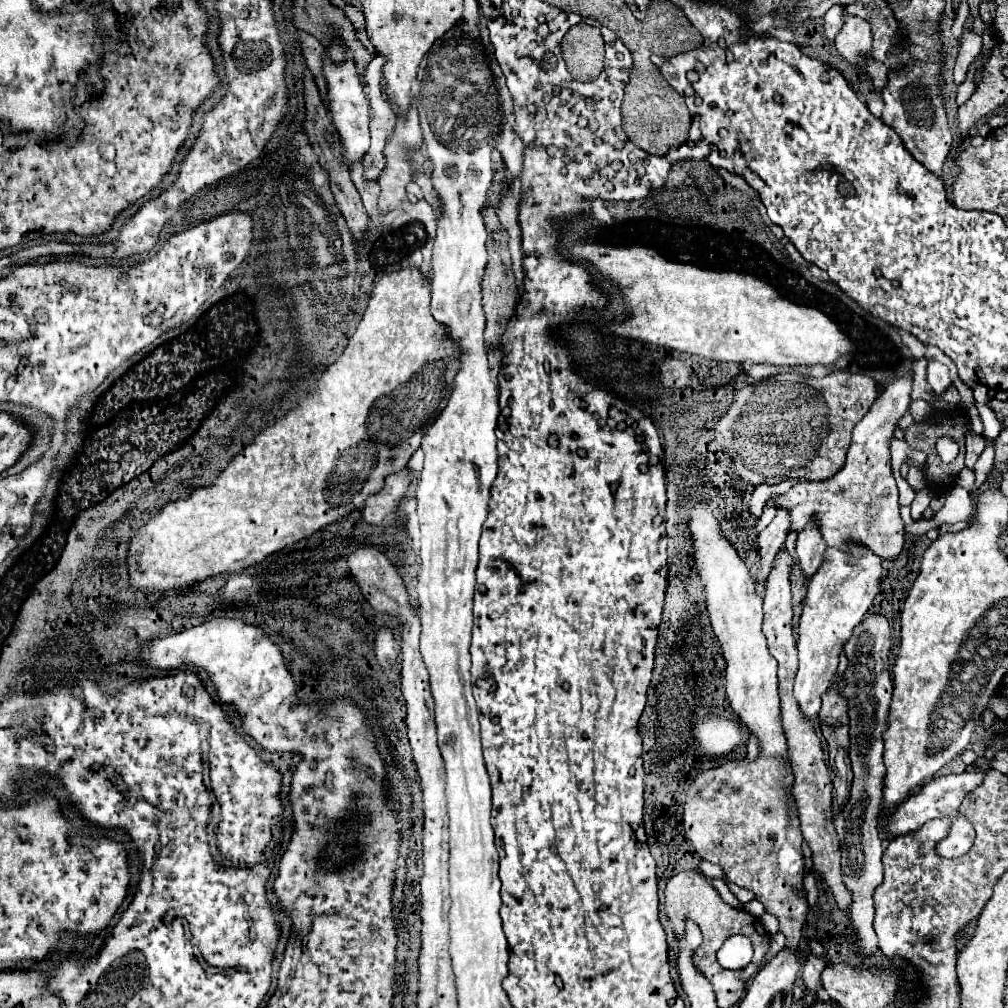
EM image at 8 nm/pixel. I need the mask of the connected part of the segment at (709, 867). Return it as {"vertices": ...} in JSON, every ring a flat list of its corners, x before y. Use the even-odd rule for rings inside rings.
{"vertices":[[701,860,699,868,701,868,701,870,709,876,709,878,719,878,719,880,725,880,723,870,721,870,719,866,715,866,715,864,711,864,711,862,707,862,707,860]]}

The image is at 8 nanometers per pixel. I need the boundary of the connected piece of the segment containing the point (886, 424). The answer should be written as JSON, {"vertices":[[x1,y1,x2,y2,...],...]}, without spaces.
{"vertices":[[895,378,875,400,871,410,853,428,853,440,845,466,827,482,797,482,783,494,773,494,777,510,789,514,789,532,801,532,809,522,815,522,827,546,843,548,847,540,859,540,877,556,893,560,905,542,903,522,899,518,897,484,891,470,889,442,901,416,909,410,911,378]]}

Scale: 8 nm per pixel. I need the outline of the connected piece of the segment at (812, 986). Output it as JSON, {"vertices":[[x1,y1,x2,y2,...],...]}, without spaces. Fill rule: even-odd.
{"vertices":[[807,954,805,956,805,964,803,964,803,970,801,970,801,976,803,976,803,982,809,990,817,992,821,988,821,972,825,968,825,962,813,954]]}

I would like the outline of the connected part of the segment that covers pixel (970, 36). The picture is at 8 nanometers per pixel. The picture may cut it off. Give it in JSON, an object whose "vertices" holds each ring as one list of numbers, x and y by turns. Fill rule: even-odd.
{"vertices":[[963,28,963,36,959,40,959,56,957,56,957,64,955,64,955,84,961,84,965,80,967,68,973,62,973,58,983,50,981,44,981,36,971,32,969,28]]}

